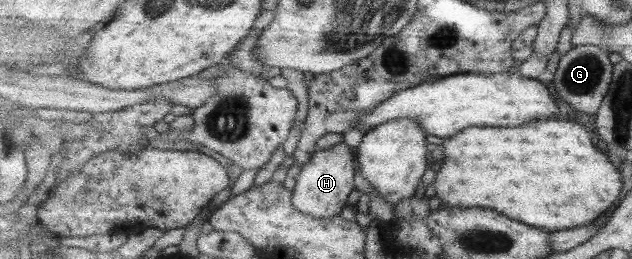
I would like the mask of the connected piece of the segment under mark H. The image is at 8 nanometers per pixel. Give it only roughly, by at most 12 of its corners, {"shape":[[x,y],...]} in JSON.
{"shape":[[356,149],[314,153],[296,176],[293,205],[339,215],[357,190]]}

